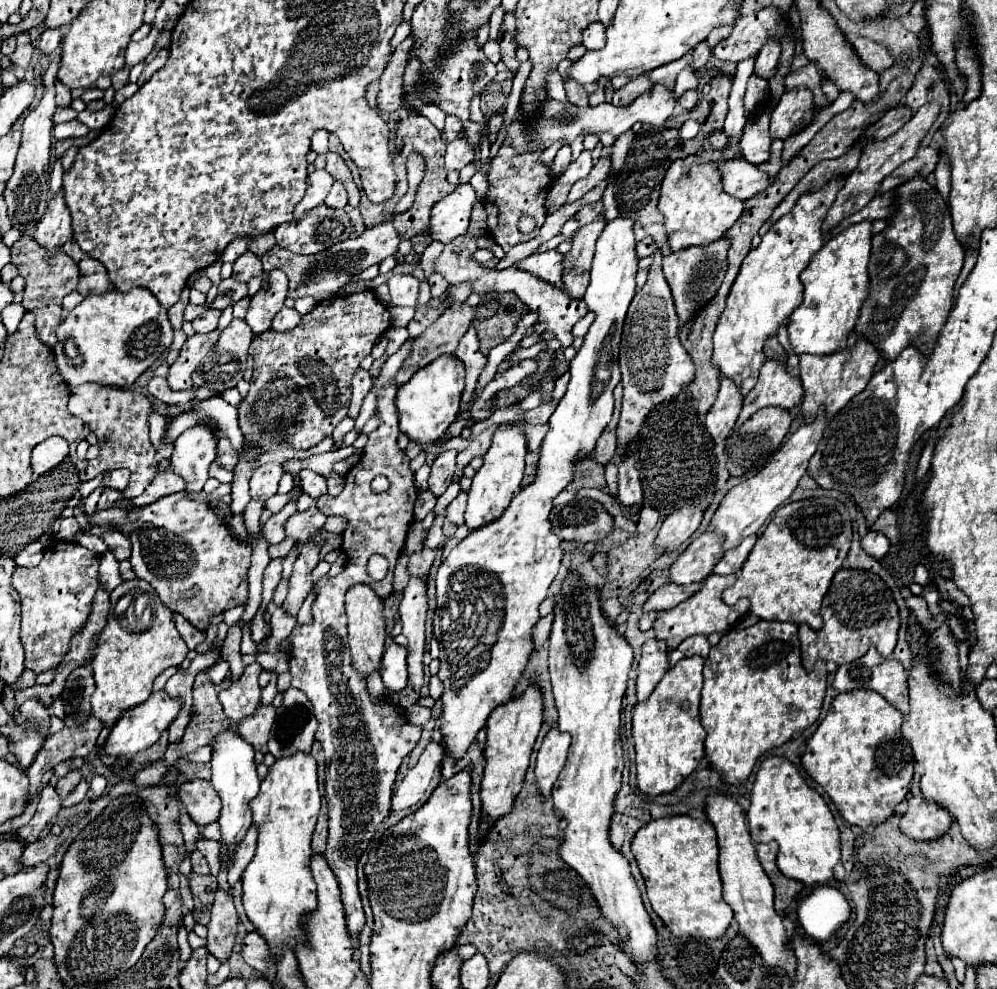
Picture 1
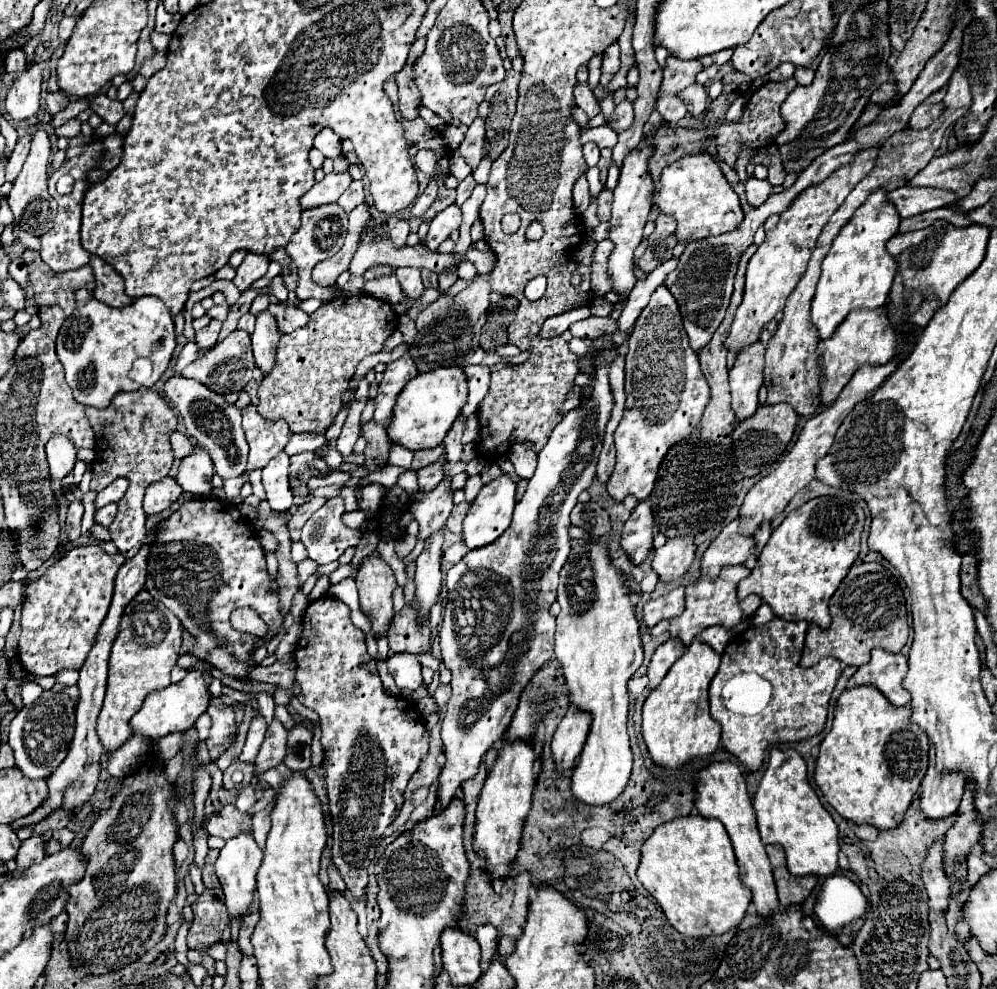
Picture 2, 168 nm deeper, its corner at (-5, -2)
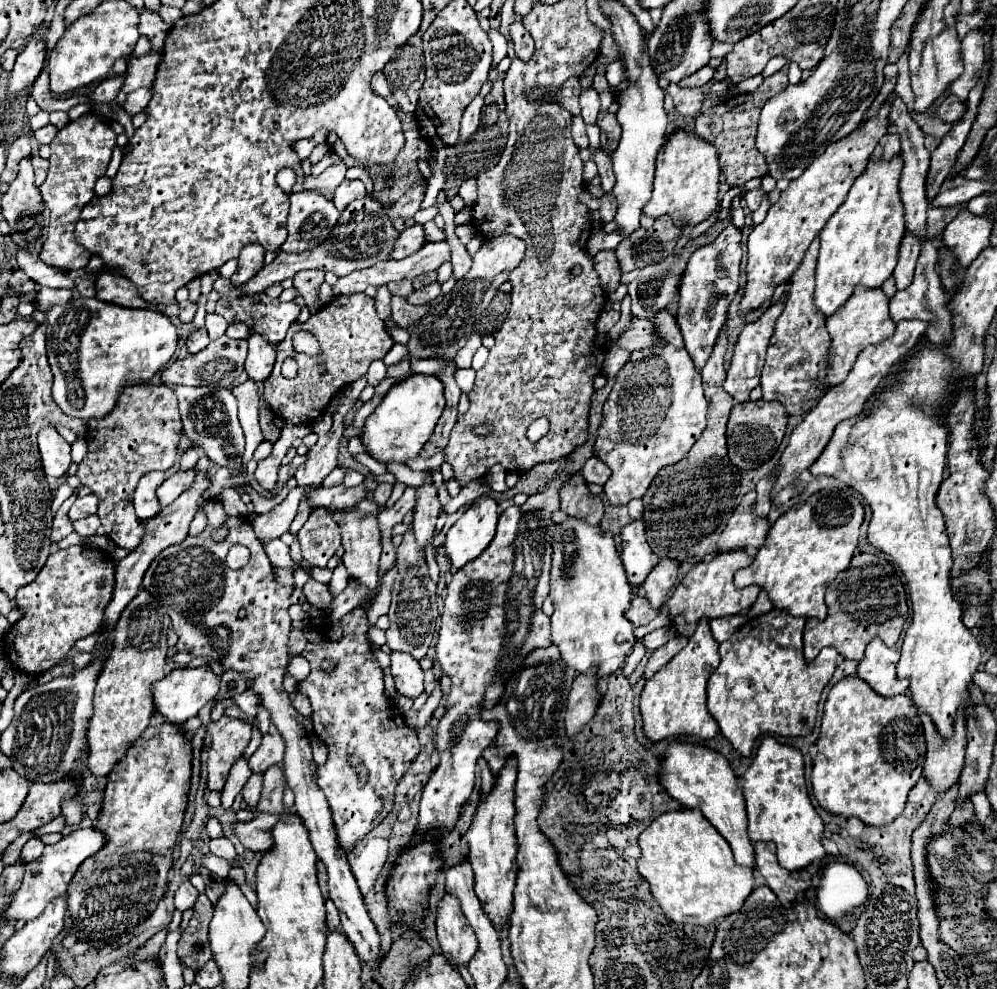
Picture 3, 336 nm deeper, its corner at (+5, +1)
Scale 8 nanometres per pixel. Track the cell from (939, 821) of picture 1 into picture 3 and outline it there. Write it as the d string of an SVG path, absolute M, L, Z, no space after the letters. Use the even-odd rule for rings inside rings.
M925 712L921 714L925 740L927 740L927 758L923 774L931 780L931 786L937 792L949 790L961 774L963 762L965 762L965 744L967 744L967 728L965 728L965 712L957 712L953 718L955 732L945 740L943 736L937 736L935 724Z

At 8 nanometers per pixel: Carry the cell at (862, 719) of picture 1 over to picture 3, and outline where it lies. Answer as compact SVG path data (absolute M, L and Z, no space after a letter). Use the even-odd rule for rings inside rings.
M847 676L831 688L825 702L817 748L819 752L811 774L811 784L817 802L833 814L841 814L845 818L855 816L869 826L889 824L903 812L909 790L923 774L927 752L921 720L913 700L909 700L909 694L883 698L873 688L869 688L865 680L857 676Z

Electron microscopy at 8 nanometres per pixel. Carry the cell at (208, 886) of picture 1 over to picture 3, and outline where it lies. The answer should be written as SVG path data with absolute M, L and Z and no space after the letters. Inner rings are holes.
M199 896L193 910L195 914L177 944L177 954L183 966L191 968L193 972L199 972L211 960L207 930L209 920L213 916L213 904L207 896Z

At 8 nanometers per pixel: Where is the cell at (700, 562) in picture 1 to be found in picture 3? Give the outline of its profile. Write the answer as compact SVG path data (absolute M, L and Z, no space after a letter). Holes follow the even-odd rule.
M751 490L743 496L741 504L733 512L727 528L723 530L719 538L719 550L729 552L729 550L757 550L765 544L767 534L769 534L769 522L767 516L759 518L753 512L757 492Z

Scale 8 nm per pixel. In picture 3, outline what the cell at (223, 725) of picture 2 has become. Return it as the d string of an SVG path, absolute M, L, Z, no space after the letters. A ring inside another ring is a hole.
M223 716L217 722L209 722L207 732L211 736L207 788L221 792L231 766L243 756L251 740L251 724Z

